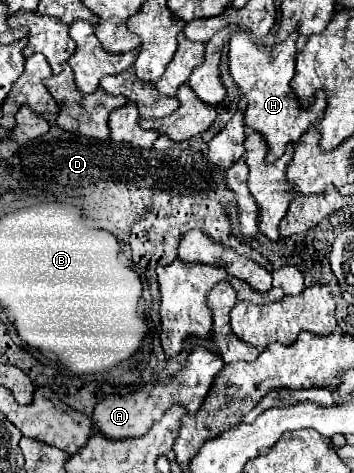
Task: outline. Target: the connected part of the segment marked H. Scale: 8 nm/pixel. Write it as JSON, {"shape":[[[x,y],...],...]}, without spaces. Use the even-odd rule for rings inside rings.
{"shape":[[[237,32],[229,42],[229,74],[241,92],[241,98],[247,100],[245,108],[245,126],[259,132],[267,144],[265,160],[275,162],[285,154],[287,144],[295,144],[311,126],[319,122],[325,110],[325,94],[317,94],[317,102],[301,108],[299,100],[291,92],[291,78],[295,72],[295,44],[297,34],[291,34],[285,42],[275,44],[275,48],[259,46],[245,32]]]}

